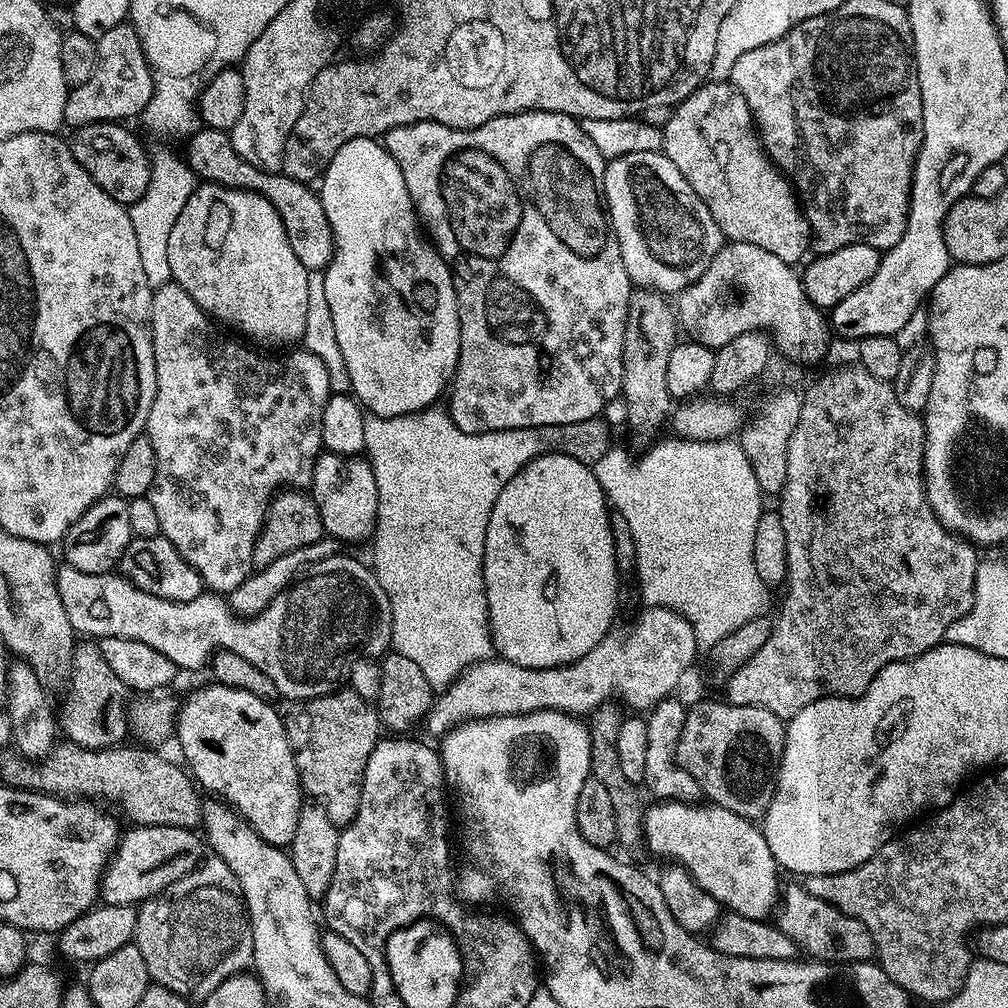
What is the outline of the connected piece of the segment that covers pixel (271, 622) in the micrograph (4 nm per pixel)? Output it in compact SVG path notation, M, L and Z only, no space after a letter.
M337 554L312 564L307 567L303 575L292 581L292 585L289 588L282 590L282 594L278 594L278 598L274 598L274 602L270 602L270 606L266 606L266 610L262 610L256 616L237 616L236 611L226 603L225 597L220 594L201 594L198 598L194 598L194 602L170 602L166 598L158 598L154 594L146 594L146 590L138 590L138 586L130 583L123 574L113 574L112 572L104 572L99 576L98 574L82 574L82 570L60 566L56 569L56 585L58 586L58 598L62 598L62 606L66 609L66 618L70 618L70 626L77 633L83 634L85 632L88 635L85 637L113 636L114 638L134 638L134 642L146 642L146 646L154 646L154 650L158 650L161 654L166 654L166 658L170 658L170 662L174 662L177 669L180 670L184 670L184 668L200 668L203 664L205 667L217 650L225 648L234 654L242 654L242 658L246 658L246 662L258 666L258 670L262 670L262 674L267 674L274 681L274 686L278 686L281 697L287 698L289 696L289 701L299 702L302 700L313 700L319 696L325 696L337 691L347 681L354 661L361 658L383 657L392 648L390 598L386 598L386 590L382 590L375 571L365 561L364 564L360 560L355 560L352 556L343 556L343 554Z

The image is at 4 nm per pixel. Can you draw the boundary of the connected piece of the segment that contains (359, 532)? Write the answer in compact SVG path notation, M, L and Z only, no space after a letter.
M321 451L314 466L310 495L318 506L325 533L331 539L356 544L359 540L367 541L373 535L378 510L378 482L371 464L363 455L343 456Z

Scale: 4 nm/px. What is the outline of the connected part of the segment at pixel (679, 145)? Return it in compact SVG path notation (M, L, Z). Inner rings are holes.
M705 82L695 88L685 100L672 108L672 116L662 127L662 133L664 155L674 162L674 166L678 166L678 171L686 182L690 182L694 194L706 202L710 218L718 222L718 230L729 241L762 246L762 250L778 254L782 262L793 266L799 265L799 260L803 261L809 255L810 233L804 209L788 177L765 152L756 125L752 123L750 106L746 106L746 100L731 82Z

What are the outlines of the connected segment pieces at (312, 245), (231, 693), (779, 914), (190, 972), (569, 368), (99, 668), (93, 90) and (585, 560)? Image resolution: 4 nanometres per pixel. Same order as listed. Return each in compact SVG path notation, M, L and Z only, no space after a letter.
M201 127L187 137L186 144L188 165L201 181L221 184L227 188L241 188L264 196L282 218L282 226L286 226L286 238L290 238L290 247L294 249L294 254L298 254L298 262L302 262L302 266L306 266L309 272L318 272L328 267L336 249L330 218L326 218L326 210L320 204L319 195L313 189L311 192L308 189L311 187L305 181L295 180L279 171L263 172L248 164L238 156L229 133L223 128Z
M208 682L205 688L200 688L197 692L192 692L185 698L184 704L179 705L176 713L176 727L174 729L175 743L180 743L180 752L184 755L183 763L186 765L187 771L194 777L195 783L199 785L205 793L211 794L213 797L219 798L234 809L249 826L257 832L262 838L266 838L266 842L270 842L275 848L287 849L294 838L294 830L298 830L298 814L302 803L302 789L300 779L298 778L298 770L294 762L294 754L292 747L288 741L288 735L284 729L285 717L275 712L273 705L269 701L258 698L258 694L250 694L250 690L238 690L234 686L226 686L225 684L217 684Z
M785 883L780 893L778 907L774 913L774 923L794 943L805 957L821 961L825 964L853 964L863 960L872 960L877 955L876 943L872 935L858 922L858 918L850 918L842 910L830 906L830 902L822 902L822 898L814 898L803 883Z
M209 855L190 874L136 908L134 942L146 958L149 977L166 990L189 998L209 996L226 978L251 965L254 934L248 907L230 866Z
M519 112L513 116L499 116L490 122L486 122L477 128L451 128L442 126L438 122L414 122L406 126L394 126L382 137L385 148L391 152L402 170L402 178L406 178L406 190L412 199L412 205L416 208L417 217L422 225L423 231L427 233L433 244L440 251L440 256L448 263L448 268L452 271L452 281L454 290L458 298L458 318L460 319L460 349L458 350L458 362L456 363L456 373L450 381L450 391L447 393L448 404L446 411L448 417L466 434L482 434L483 432L501 432L502 430L514 430L515 428L566 428L570 424L581 424L587 420L595 420L601 415L600 411L619 397L622 393L622 350L624 349L624 339L626 338L626 326L628 325L628 303L634 291L634 285L630 277L626 274L626 266L622 266L622 254L618 250L618 238L612 229L612 223L608 220L608 206L604 202L604 169L606 159L580 128L580 121L575 116L558 114L557 112Z
M80 642L72 652L72 671L66 685L68 697L58 708L58 728L69 741L83 748L114 748L130 736L130 689L110 670L99 643Z
M125 22L114 26L114 30L106 30L106 34L102 34L102 38L96 41L94 74L90 74L90 78L86 82L82 82L82 86L69 91L62 120L67 127L69 124L69 129L72 130L98 122L128 122L131 116L139 117L143 113L144 107L150 102L151 97L152 71L148 69L142 42L136 31L132 29L131 23Z
M549 450L543 456L537 456L498 494L490 522L486 526L486 550L484 551L484 585L488 603L488 628L492 631L492 646L499 659L509 660L518 666L527 668L557 668L563 664L573 664L578 658L590 654L594 646L604 641L605 636L613 631L616 620L616 607L620 604L620 581L622 576L615 564L614 540L611 537L611 518L608 497L604 495L595 471L582 461L574 459L563 450Z

